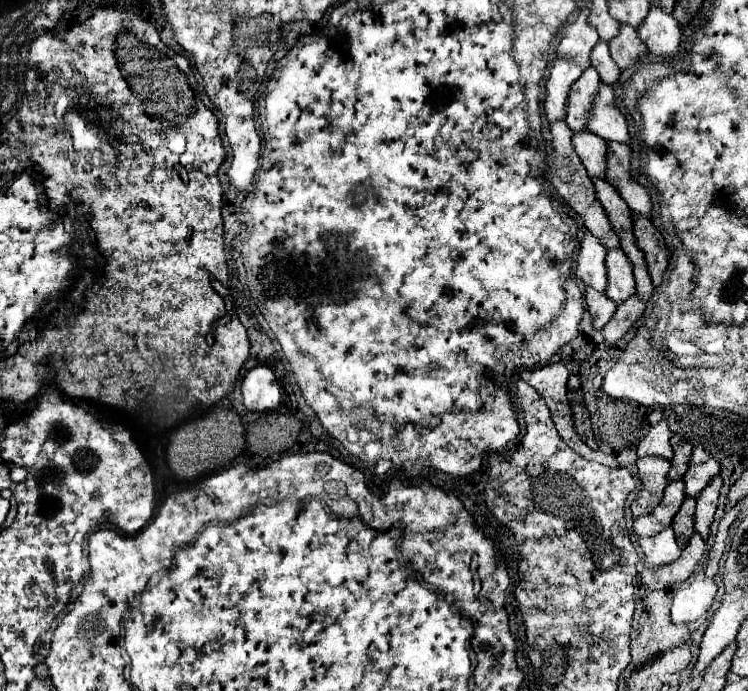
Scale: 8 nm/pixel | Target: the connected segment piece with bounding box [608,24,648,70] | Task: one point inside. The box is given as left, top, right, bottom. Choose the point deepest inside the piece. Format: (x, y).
(626, 48)

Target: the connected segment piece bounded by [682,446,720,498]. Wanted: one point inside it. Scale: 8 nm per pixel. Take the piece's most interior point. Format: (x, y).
(702, 468)

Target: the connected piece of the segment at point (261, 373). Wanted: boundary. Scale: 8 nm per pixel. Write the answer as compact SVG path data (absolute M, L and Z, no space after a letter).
M256 366L242 380L244 406L250 412L268 412L280 404L280 386L274 372L266 366Z

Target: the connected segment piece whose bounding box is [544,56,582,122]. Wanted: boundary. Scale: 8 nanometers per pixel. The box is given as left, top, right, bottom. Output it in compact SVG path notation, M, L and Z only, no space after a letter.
M558 56L550 68L550 76L546 82L546 100L544 112L550 122L564 118L566 114L566 94L570 86L580 78L582 68L572 58Z

